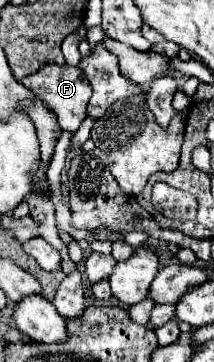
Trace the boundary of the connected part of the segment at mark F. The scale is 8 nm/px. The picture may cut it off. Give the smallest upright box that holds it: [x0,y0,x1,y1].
[23,64,91,134]

